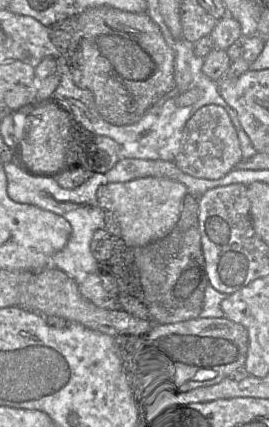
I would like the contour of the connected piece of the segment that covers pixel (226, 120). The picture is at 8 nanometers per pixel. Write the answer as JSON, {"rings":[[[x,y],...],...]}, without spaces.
{"rings":[[[216,104],[204,105],[187,121],[182,144],[174,162],[184,173],[196,178],[218,179],[243,160],[238,134],[227,111]]]}

